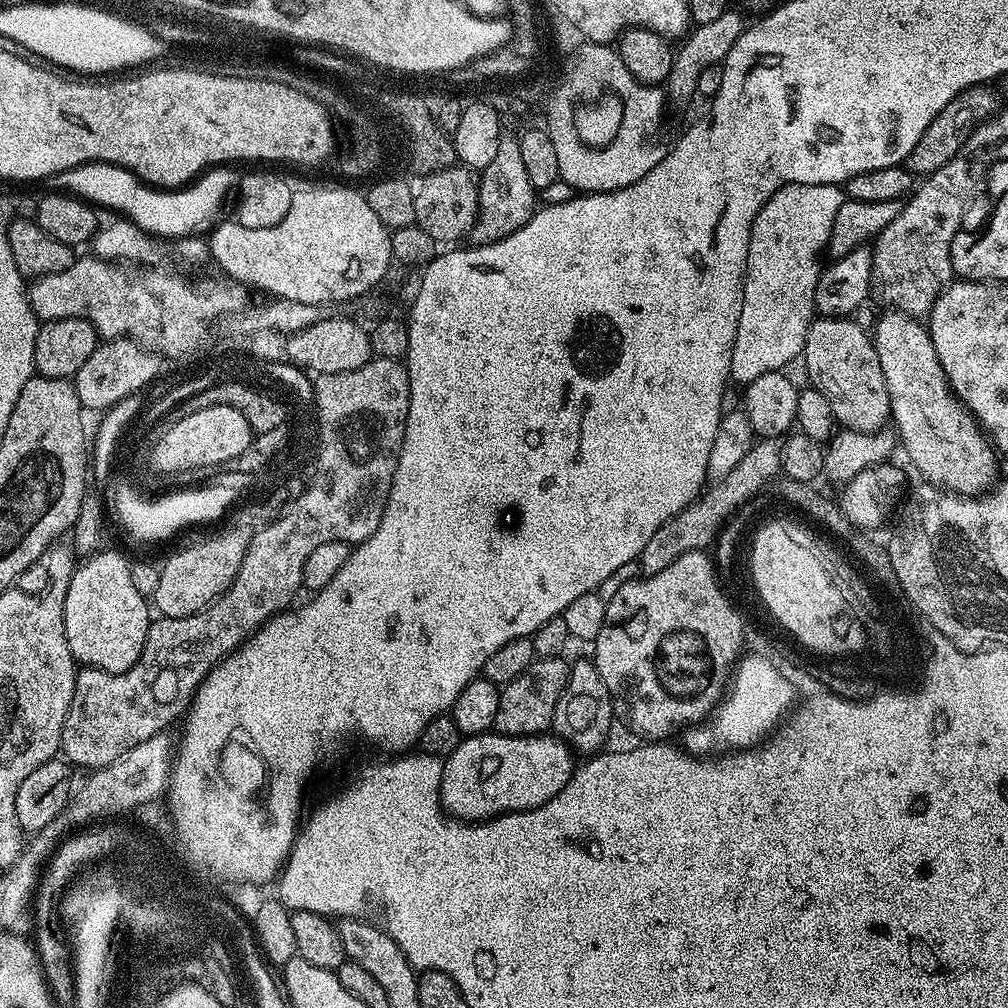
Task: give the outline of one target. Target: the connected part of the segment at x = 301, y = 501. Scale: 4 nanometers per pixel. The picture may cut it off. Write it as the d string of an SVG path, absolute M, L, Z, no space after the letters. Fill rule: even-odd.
M373 358L367 364L358 366L358 370L319 374L315 380L314 395L320 399L320 424L323 424L322 472L317 472L308 487L292 498L271 523L252 532L252 540L247 544L248 549L242 558L242 566L238 566L234 582L212 604L182 618L160 616L153 619L148 625L142 654L130 670L104 672L100 668L84 666L77 671L74 698L60 735L60 752L69 765L80 770L93 770L98 764L122 758L122 754L134 750L134 746L161 735L164 727L176 719L177 723L185 715L200 683L208 677L208 671L235 652L265 622L280 615L293 603L292 595L301 591L303 585L306 558L316 546L328 542L355 546L378 530L406 434L410 410L407 367L398 360Z

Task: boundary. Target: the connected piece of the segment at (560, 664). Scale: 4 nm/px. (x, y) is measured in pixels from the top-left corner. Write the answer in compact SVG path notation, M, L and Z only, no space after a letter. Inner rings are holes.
M545 656L532 661L514 682L500 688L498 718L494 728L501 736L538 736L549 731L552 720L557 719L558 698L568 685L569 661L560 656Z

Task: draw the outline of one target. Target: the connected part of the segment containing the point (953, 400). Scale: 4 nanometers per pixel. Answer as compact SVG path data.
M888 310L884 314L876 324L874 347L878 354L878 362L882 366L882 374L886 378L888 396L892 399L890 420L893 425L896 423L895 431L902 448L904 444L904 452L908 455L909 462L924 475L921 477L927 483L937 485L957 496L975 498L987 493L998 480L997 449L980 427L980 421L952 391L942 370L942 362L938 362L938 354L934 350L934 342L927 327L917 317L907 316L902 312Z

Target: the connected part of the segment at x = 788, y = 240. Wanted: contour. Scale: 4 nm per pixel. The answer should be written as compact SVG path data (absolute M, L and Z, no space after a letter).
M788 184L778 189L756 216L748 247L746 292L756 299L761 316L745 314L738 318L731 374L737 385L762 378L762 374L773 371L774 365L787 369L787 364L803 353L814 319L816 283L822 271L820 252L822 256L827 249L834 214L845 199L845 189L835 184Z

